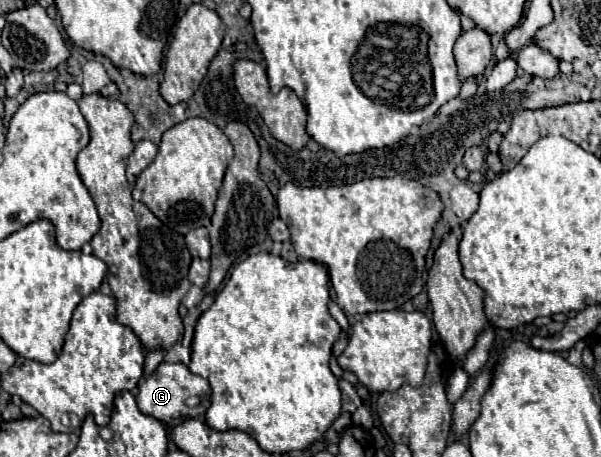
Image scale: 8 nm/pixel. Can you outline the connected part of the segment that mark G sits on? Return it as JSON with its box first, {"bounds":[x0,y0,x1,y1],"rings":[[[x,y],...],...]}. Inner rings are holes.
{"bounds":[136,361,210,423],"rings":[[[164,361],[164,363],[158,365],[158,369],[148,379],[142,379],[138,383],[136,403],[138,403],[138,409],[144,415],[156,417],[158,421],[164,421],[164,423],[180,421],[180,419],[188,419],[188,417],[202,417],[204,411],[210,407],[210,383],[204,377],[190,373],[190,369],[184,363],[166,363]],[[190,395],[200,395],[202,397],[200,407],[190,409],[190,407],[184,405],[184,401]]]}

